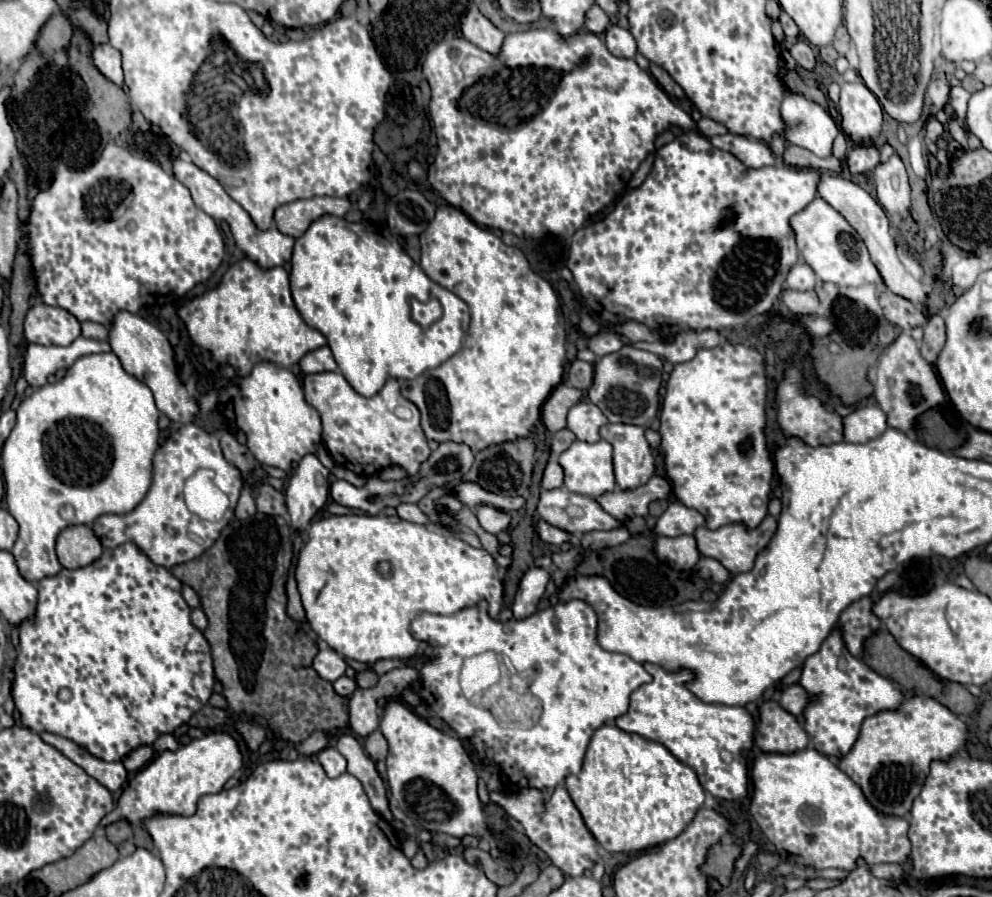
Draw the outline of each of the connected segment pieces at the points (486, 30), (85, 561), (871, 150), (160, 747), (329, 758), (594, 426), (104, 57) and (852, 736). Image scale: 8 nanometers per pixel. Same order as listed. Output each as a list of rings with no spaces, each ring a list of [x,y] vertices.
[[[472,7],[468,11],[468,15],[464,17],[462,21],[462,35],[478,45],[480,49],[486,49],[488,53],[494,53],[498,55],[500,53],[500,47],[502,47],[502,41],[504,41],[504,33],[500,29],[496,29],[476,7]]]
[[[72,525],[58,535],[56,553],[66,569],[78,569],[98,561],[102,555],[102,543],[94,537],[92,527]]]
[[[862,143],[848,151],[848,169],[852,173],[872,171],[880,163],[880,151],[874,143]]]
[[[162,735],[162,737],[158,737],[158,741],[154,741],[152,747],[154,747],[154,751],[158,751],[158,753],[162,753],[162,751],[166,751],[166,749],[174,751],[174,749],[178,749],[178,741],[176,741],[174,735]]]
[[[326,747],[318,753],[318,761],[322,763],[324,771],[328,777],[338,777],[346,771],[346,759],[342,753],[338,753],[338,749],[334,747]]]
[[[580,401],[568,411],[568,429],[582,441],[588,441],[588,443],[600,441],[598,429],[604,423],[608,423],[608,419],[590,401]]]
[[[104,43],[98,45],[92,53],[94,65],[100,69],[100,73],[110,79],[116,85],[124,85],[124,71],[122,71],[122,63],[120,63],[120,51],[114,49],[112,45]]]
[[[836,625],[830,637],[822,643],[822,649],[804,661],[802,677],[798,681],[798,685],[812,697],[804,709],[804,729],[812,737],[814,749],[834,759],[842,759],[850,753],[866,717],[880,711],[898,711],[904,703],[902,689],[898,689],[888,677],[872,671],[862,659],[854,657],[840,639],[842,631]]]

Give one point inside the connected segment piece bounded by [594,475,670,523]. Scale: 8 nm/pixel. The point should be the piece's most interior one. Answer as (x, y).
(623, 504)

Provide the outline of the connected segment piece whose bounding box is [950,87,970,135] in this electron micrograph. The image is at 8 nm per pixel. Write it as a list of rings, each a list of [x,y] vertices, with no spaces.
[[[952,87],[950,91],[950,105],[952,105],[958,123],[962,123],[964,133],[968,135],[968,125],[966,125],[966,103],[970,99],[970,93],[964,87]]]

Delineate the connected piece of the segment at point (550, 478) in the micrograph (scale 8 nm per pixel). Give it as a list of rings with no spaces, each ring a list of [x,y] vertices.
[[[548,461],[542,477],[542,489],[558,489],[564,485],[564,469],[558,461]]]

